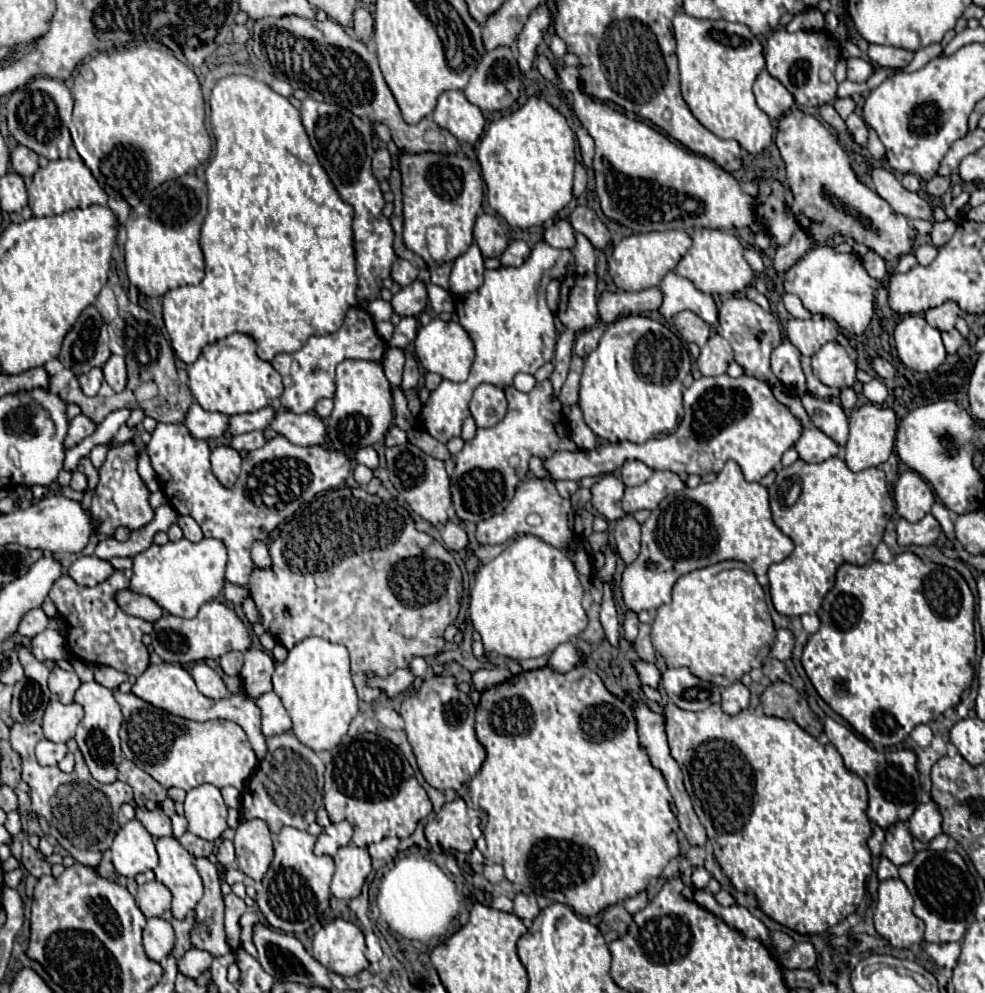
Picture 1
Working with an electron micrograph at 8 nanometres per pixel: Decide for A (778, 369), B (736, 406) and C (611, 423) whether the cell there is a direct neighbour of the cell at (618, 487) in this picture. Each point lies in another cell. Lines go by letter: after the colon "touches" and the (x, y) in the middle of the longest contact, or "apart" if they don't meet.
A: apart
B: touches (606, 473)
C: apart

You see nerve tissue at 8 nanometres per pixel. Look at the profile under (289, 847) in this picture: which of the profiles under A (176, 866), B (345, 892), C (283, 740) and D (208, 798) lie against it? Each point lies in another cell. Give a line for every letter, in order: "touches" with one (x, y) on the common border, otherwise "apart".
A: apart
B: touches (332, 878)
C: touches (292, 827)
D: apart

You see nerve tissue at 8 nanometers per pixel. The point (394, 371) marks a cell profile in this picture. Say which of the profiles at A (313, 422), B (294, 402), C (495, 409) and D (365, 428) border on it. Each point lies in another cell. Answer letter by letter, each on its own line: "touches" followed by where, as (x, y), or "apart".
A: apart
B: touches (383, 355)
C: apart
D: touches (386, 376)

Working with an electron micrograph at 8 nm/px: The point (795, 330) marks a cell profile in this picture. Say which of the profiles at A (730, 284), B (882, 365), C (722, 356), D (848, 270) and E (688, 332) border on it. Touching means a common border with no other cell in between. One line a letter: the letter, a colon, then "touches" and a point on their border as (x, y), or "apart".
A: apart
B: apart
C: apart
D: touches (830, 319)
E: apart

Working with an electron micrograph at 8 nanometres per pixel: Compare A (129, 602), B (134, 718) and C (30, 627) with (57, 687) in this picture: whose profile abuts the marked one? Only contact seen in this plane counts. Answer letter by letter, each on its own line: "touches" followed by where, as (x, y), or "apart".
A: apart
B: apart
C: apart

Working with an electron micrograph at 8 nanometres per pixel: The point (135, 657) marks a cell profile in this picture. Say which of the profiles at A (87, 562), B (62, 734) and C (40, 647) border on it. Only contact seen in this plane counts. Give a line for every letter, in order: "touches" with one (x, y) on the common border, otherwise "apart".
A: touches (81, 584)
B: apart
C: touches (67, 647)

